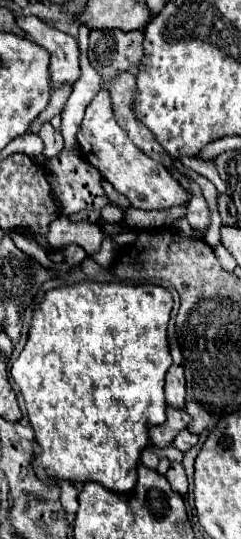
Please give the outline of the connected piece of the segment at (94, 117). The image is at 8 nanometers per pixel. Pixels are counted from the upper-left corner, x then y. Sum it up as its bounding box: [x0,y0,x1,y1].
[77,89,189,211]

